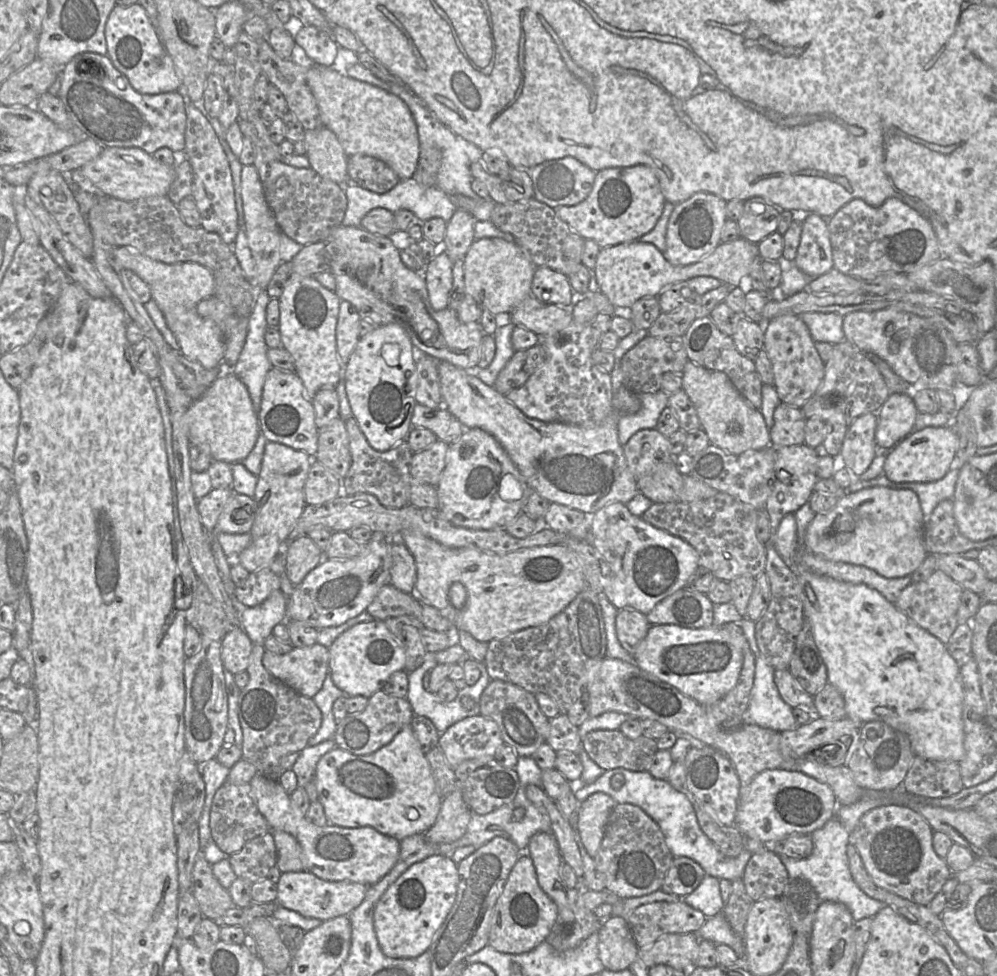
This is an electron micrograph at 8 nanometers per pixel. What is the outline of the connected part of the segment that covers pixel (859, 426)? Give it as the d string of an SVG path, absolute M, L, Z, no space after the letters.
M877 413L856 418L848 427L839 455L834 457L854 478L860 477L869 468L879 452L875 441L876 427Z

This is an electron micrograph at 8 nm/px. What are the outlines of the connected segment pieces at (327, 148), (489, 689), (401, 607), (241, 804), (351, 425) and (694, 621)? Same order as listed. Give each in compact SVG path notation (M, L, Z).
M325 126L305 130L303 141L310 167L320 176L339 185L349 182L348 156L337 136Z
M491 680L483 691L480 715L496 722L503 742L511 746L519 757L531 757L540 745L546 743L550 732L550 720L540 710L534 695L502 680Z
M385 584L380 588L366 612L375 620L381 621L406 616L412 621L411 625L419 629L423 628L422 606L416 593L404 593L391 584Z
M225 781L217 789L210 810L210 830L213 841L228 856L241 850L251 839L271 831L251 796L249 783L233 784Z
M354 417L349 418L345 425L349 437L352 462L347 475L342 480L341 496L367 493L375 496L380 504L386 508L407 506L412 484L410 463L413 455L407 442L399 442L388 451L378 452L369 445Z
M684 588L657 603L647 619L651 625L708 628L713 626L713 605L706 595Z

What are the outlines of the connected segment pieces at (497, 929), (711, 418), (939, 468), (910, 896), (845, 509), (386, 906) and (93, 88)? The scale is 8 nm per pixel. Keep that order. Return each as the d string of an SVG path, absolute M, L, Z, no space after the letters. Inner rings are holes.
M527 850L523 851L504 885L490 921L488 945L506 954L529 952L546 940L558 915L556 904L540 888L535 867Z
M688 361L681 376L682 389L692 401L701 427L712 445L735 455L771 445L770 432L761 411L744 398L724 372L710 370Z
M952 424L942 427L923 428L912 432L887 452L883 474L894 483L933 482L940 480L954 466L957 449L958 437Z
M884 805L863 814L849 835L849 842L855 845L868 874L877 886L911 902L927 906L953 874L945 859L934 851L933 832L925 818L913 809L900 805Z
M882 486L846 492L832 510L815 514L804 542L806 550L815 556L863 565L886 578L912 575L928 554L924 545L924 517L917 494L910 489Z
M433 855L411 865L379 899L373 913L378 944L389 958L411 959L426 952L457 895L458 870L451 856Z
M86 52L86 58L89 60L82 60L82 53L76 54L60 69L61 86L57 94L70 119L80 130L102 147L137 147L148 154L153 154L162 147L167 147L173 152L184 150L187 116L185 99L180 91L141 94L131 86L127 77L113 65L107 54ZM95 67L99 69L99 72L94 70Z

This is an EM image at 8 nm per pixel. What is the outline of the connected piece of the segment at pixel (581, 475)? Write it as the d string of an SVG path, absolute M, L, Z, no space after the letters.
M446 361L437 362L440 392L445 407L465 429L479 428L492 435L524 477L528 487L550 503L579 510L591 516L609 503L627 504L638 493L637 479L628 469L623 446L618 438L618 423L622 416L635 414L641 408L638 394L621 386L612 397L612 410L595 426L577 426L560 422L544 422L527 417L506 397L482 382L477 376Z

